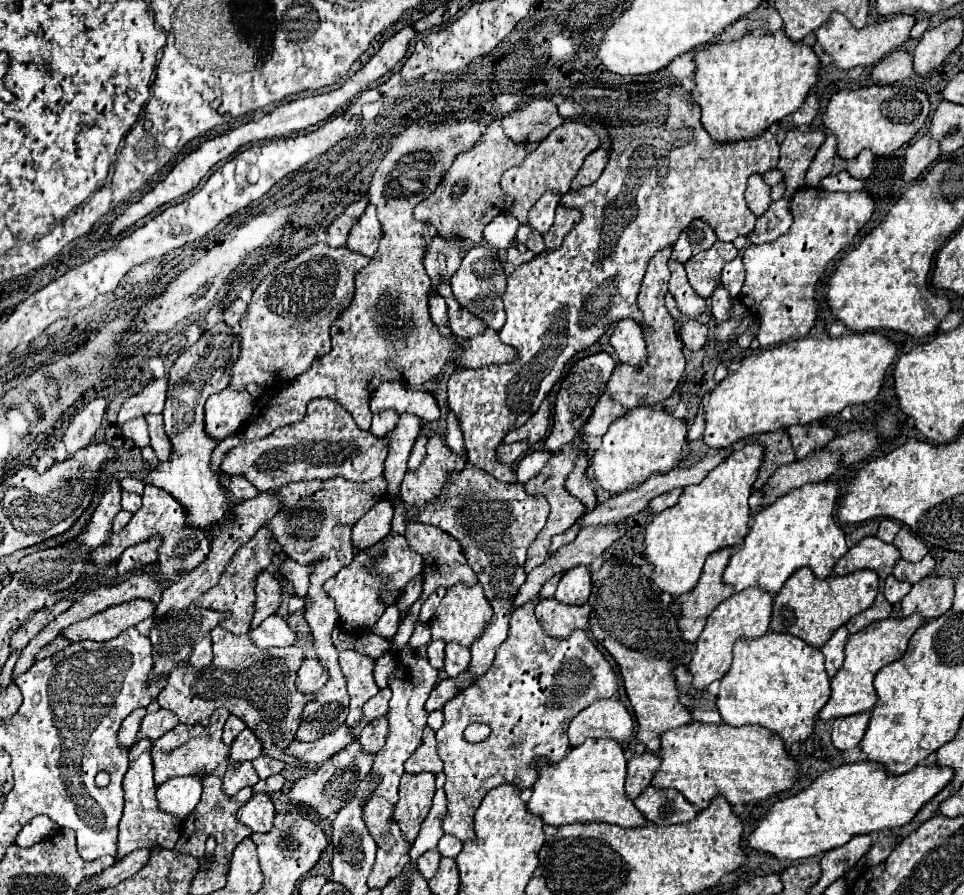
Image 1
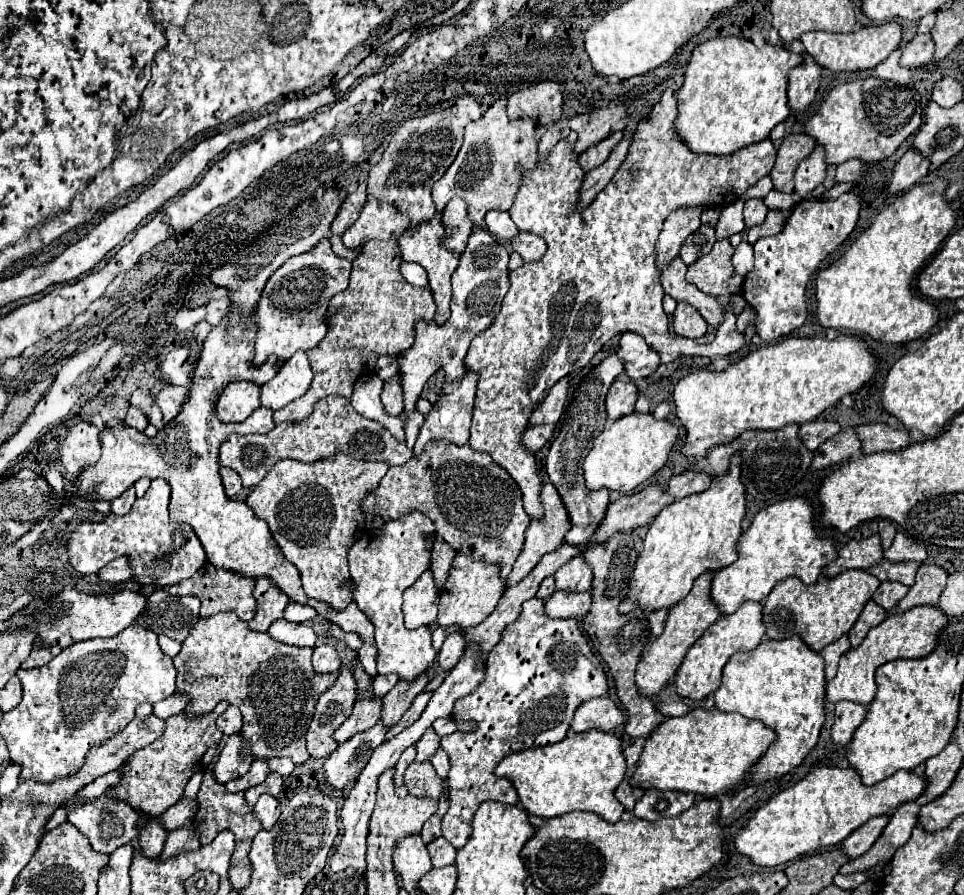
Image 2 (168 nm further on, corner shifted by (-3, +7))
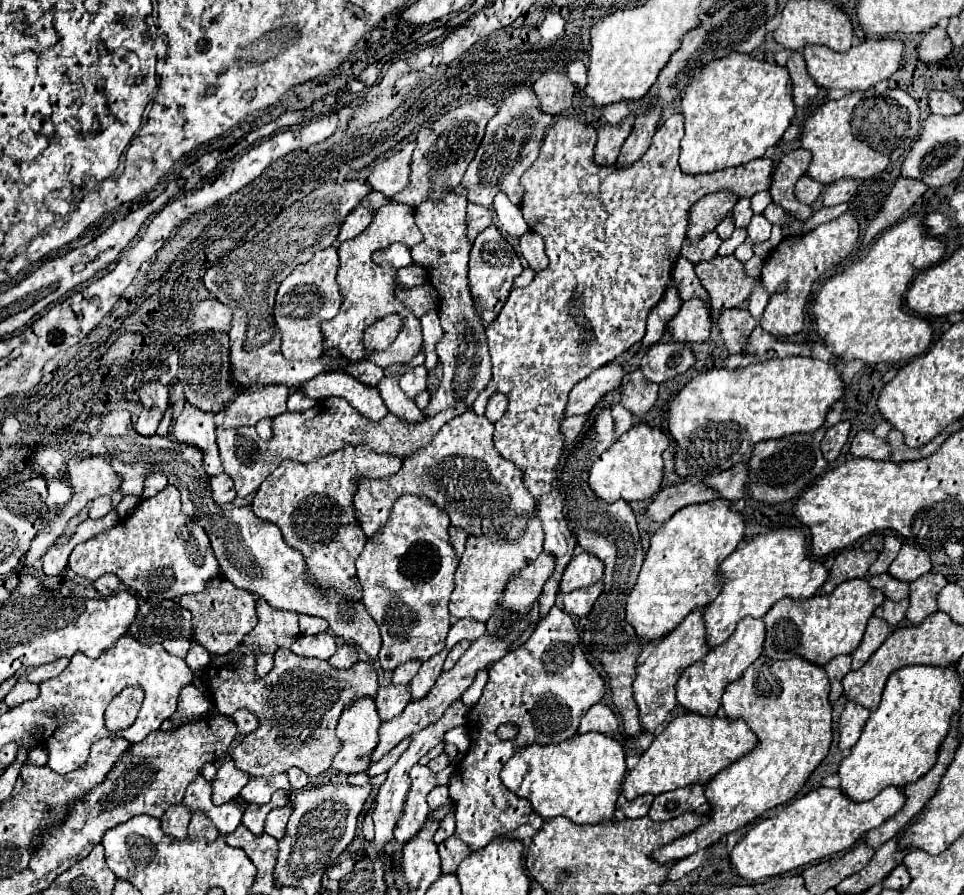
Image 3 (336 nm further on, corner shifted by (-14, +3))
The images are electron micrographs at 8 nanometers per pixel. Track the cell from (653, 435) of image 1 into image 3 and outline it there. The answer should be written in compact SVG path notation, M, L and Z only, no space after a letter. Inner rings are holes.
M646 423L634 425L594 461L590 469L590 489L606 503L614 503L618 499L642 501L652 497L654 493L660 491L662 467L664 467L662 455L668 447L670 439L664 435L664 431L650 427Z

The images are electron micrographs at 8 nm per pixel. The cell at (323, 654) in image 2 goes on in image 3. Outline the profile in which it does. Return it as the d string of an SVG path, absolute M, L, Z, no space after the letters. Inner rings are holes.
M340 645L328 663L336 669L350 669L358 661L358 649L354 645Z

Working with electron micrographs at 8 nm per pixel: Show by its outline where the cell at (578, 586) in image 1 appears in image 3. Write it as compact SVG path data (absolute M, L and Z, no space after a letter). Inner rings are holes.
M584 551L584 553L576 555L564 569L564 575L560 581L560 591L568 593L568 591L574 591L574 589L580 589L586 585L594 585L596 581L602 579L602 573L604 573L602 561Z

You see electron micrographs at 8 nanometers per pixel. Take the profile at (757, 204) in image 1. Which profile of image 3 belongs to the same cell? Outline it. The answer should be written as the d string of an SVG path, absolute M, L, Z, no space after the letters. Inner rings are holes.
M754 215L750 225L748 225L748 237L752 239L752 243L762 243L770 237L772 231L772 223L764 217L764 215Z

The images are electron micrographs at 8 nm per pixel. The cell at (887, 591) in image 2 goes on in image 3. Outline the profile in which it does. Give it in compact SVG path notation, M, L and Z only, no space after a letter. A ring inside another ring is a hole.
M902 599L902 601L898 601L898 603L894 603L894 601L884 601L884 603L874 611L874 615L880 617L880 619L884 619L890 627L896 627L896 625L904 619L906 609L908 609L908 599Z

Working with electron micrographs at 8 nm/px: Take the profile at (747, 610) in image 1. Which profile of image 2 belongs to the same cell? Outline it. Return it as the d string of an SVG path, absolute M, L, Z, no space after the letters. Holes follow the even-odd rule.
M745 601L735 613L719 617L703 635L693 643L693 647L687 651L675 679L675 689L681 697L689 699L703 699L709 693L713 693L721 683L721 671L729 657L741 649L749 651L755 649L765 635L765 625L761 617L761 603Z

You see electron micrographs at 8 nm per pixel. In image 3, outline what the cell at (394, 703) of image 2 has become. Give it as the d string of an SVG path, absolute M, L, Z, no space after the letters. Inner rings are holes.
M448 649L440 651L436 657L430 657L428 661L422 663L420 671L416 673L416 677L410 681L410 689L412 689L412 699L422 699L436 683L438 675L442 673L442 665L444 659L448 655Z

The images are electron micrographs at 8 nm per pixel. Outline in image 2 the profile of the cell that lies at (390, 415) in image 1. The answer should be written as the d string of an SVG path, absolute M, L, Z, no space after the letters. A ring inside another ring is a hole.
M393 377L385 381L383 393L381 393L383 407L389 415L399 415L403 411L403 399L401 399L401 381L399 377Z

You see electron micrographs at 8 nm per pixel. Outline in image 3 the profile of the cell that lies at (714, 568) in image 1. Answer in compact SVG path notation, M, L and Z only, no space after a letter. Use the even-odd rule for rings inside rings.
M696 609L696 613L690 613L678 629L674 629L672 633L668 633L660 645L654 649L654 653L646 659L644 665L638 667L636 671L636 679L634 679L634 701L638 705L638 713L640 713L640 723L642 723L642 731L644 733L654 733L654 729L664 723L666 715L670 713L675 705L674 685L680 677L680 673L690 667L692 663L700 661L704 655L708 653L708 645L706 645L706 637L704 637L704 621L702 621L702 609Z

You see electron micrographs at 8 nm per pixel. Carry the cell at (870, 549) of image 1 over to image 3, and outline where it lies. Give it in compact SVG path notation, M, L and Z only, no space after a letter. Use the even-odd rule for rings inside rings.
M850 549L850 551L840 551L834 559L834 565L830 569L830 575L826 579L826 583L822 585L822 593L832 593L832 589L836 585L840 585L842 581L848 579L862 579L864 573L868 571L868 567L874 563L876 553L864 553L862 549Z

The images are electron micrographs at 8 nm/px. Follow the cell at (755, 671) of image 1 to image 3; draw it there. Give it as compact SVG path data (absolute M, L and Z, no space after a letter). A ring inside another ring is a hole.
M760 655L738 681L730 683L722 695L726 717L744 719L754 731L758 745L706 783L710 821L690 835L668 843L660 851L652 851L652 859L662 865L686 859L696 851L714 845L720 837L746 827L764 811L790 801L826 757L832 743L832 709L828 693L830 681L824 669L802 657L774 661Z

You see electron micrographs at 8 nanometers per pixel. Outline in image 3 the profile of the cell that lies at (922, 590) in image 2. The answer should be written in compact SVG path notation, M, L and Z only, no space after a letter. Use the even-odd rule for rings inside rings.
M926 573L924 577L918 577L916 581L910 583L910 595L908 595L910 607L906 611L910 623L918 625L928 615L936 613L936 595L946 583L948 583L946 577L934 573Z

